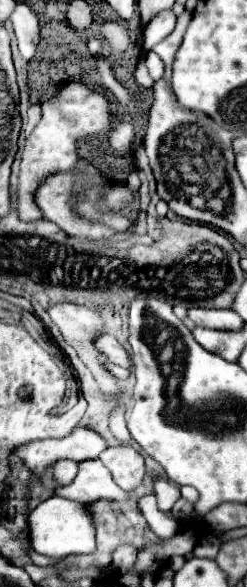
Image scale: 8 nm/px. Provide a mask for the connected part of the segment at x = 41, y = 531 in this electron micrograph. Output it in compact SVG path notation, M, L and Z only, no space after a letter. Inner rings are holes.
M50 497L42 501L28 516L30 545L32 549L29 555L38 566L56 566L61 558L76 553L92 553L94 551L94 521L88 511L88 505L82 505L78 501L70 501L64 497ZM40 553L40 554L38 554ZM46 555L46 556L43 556Z

